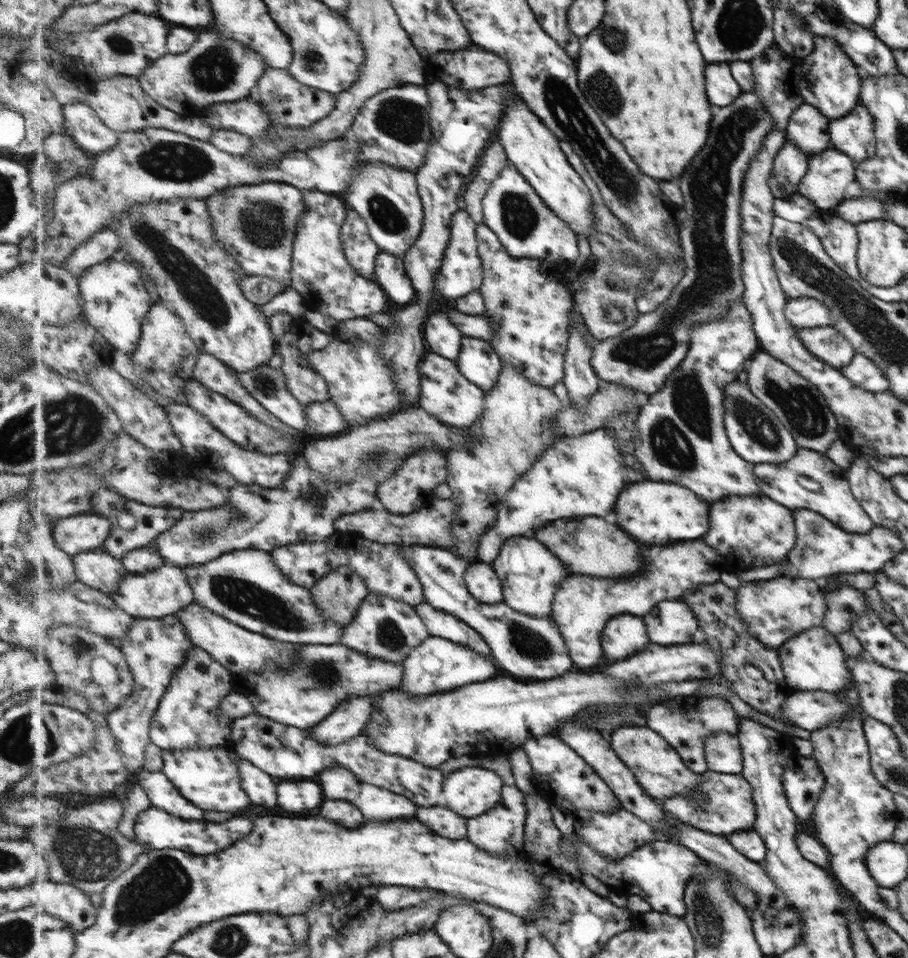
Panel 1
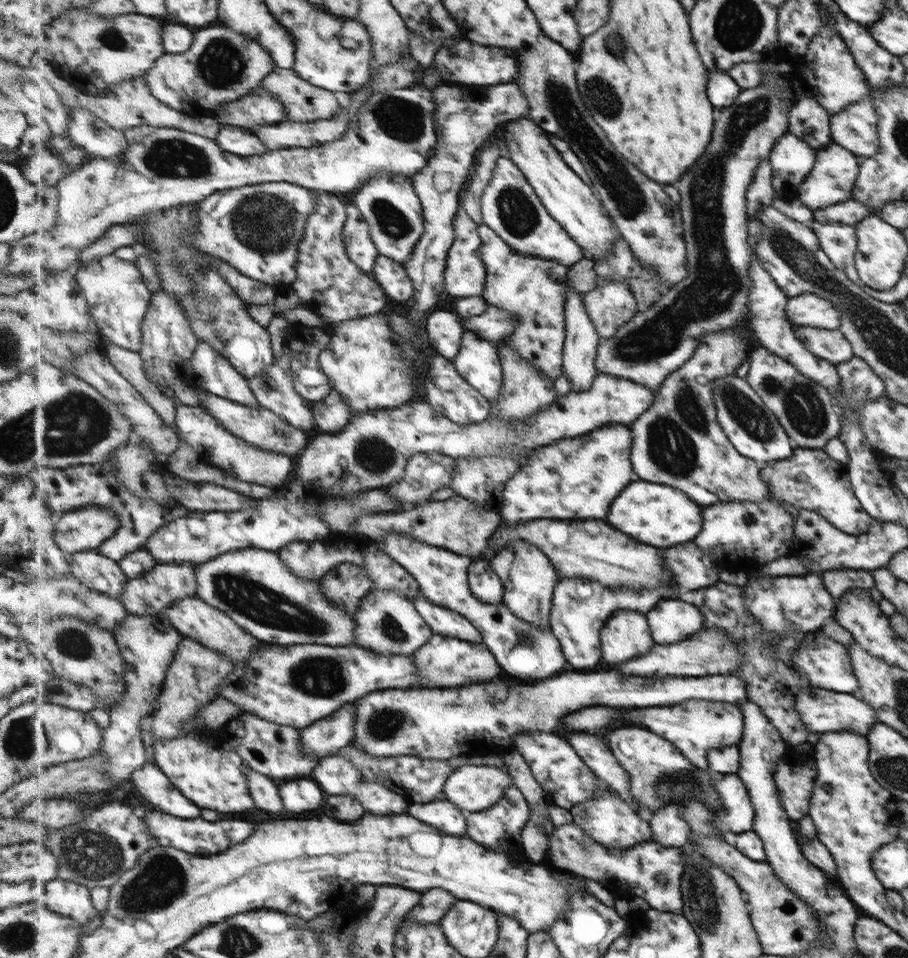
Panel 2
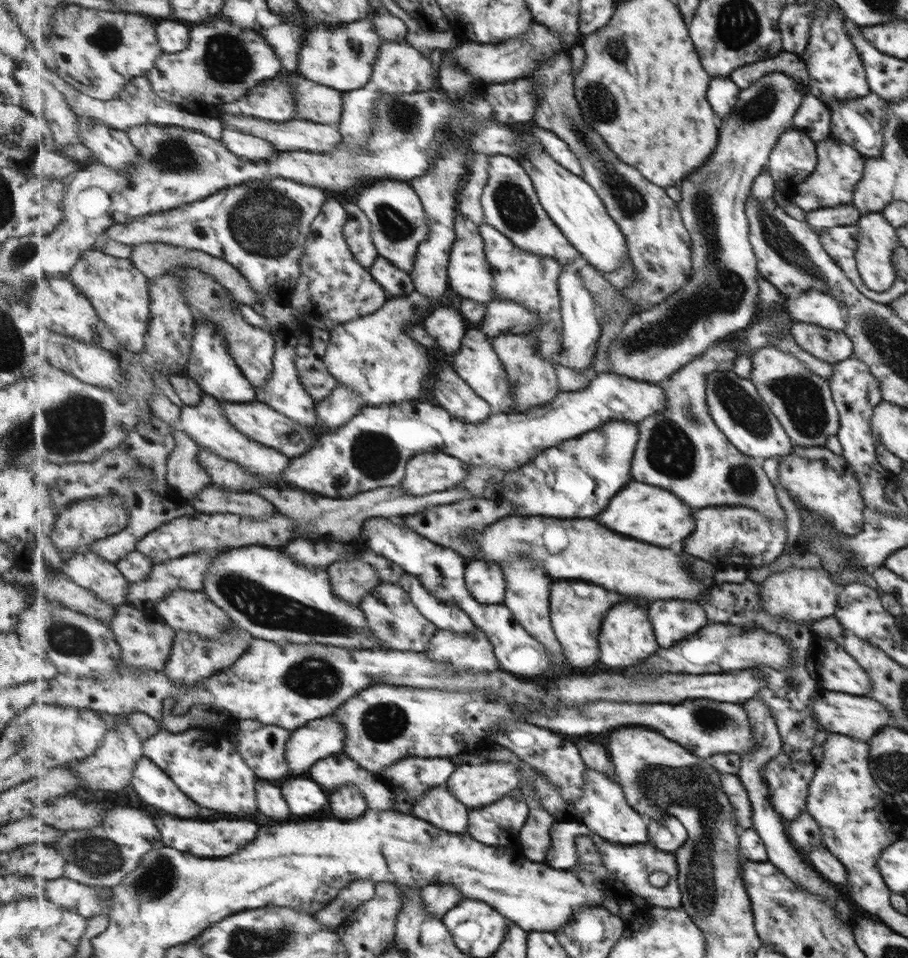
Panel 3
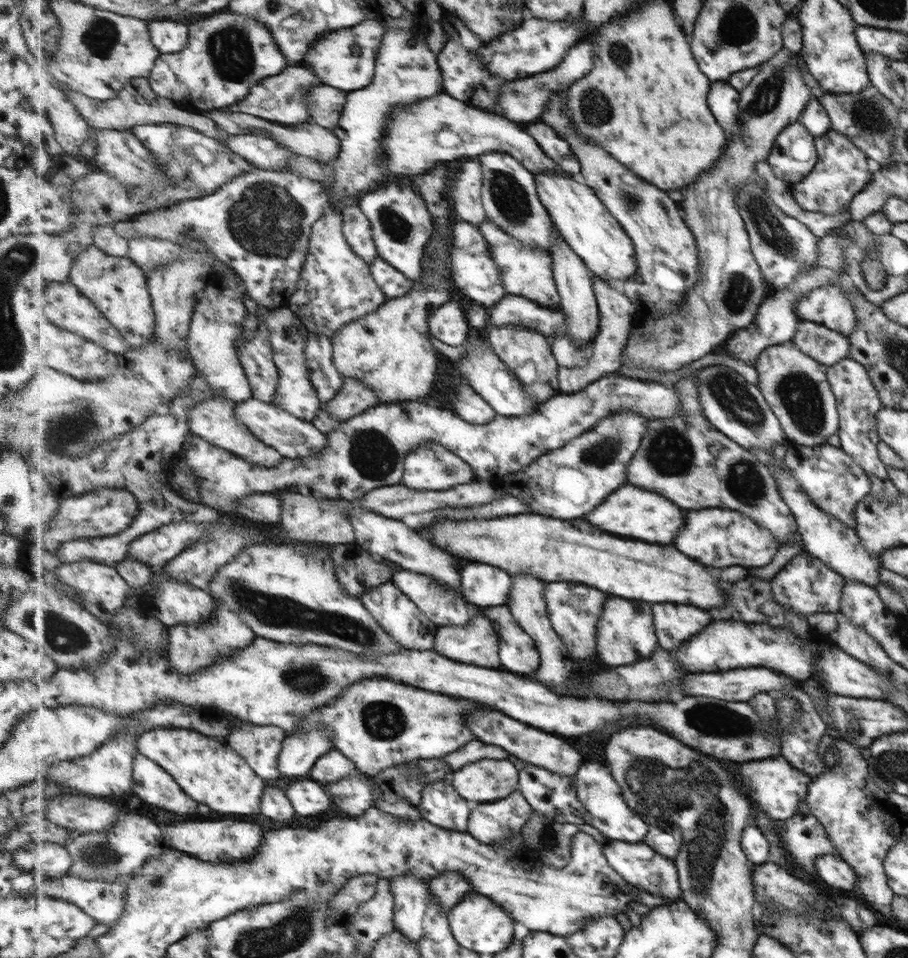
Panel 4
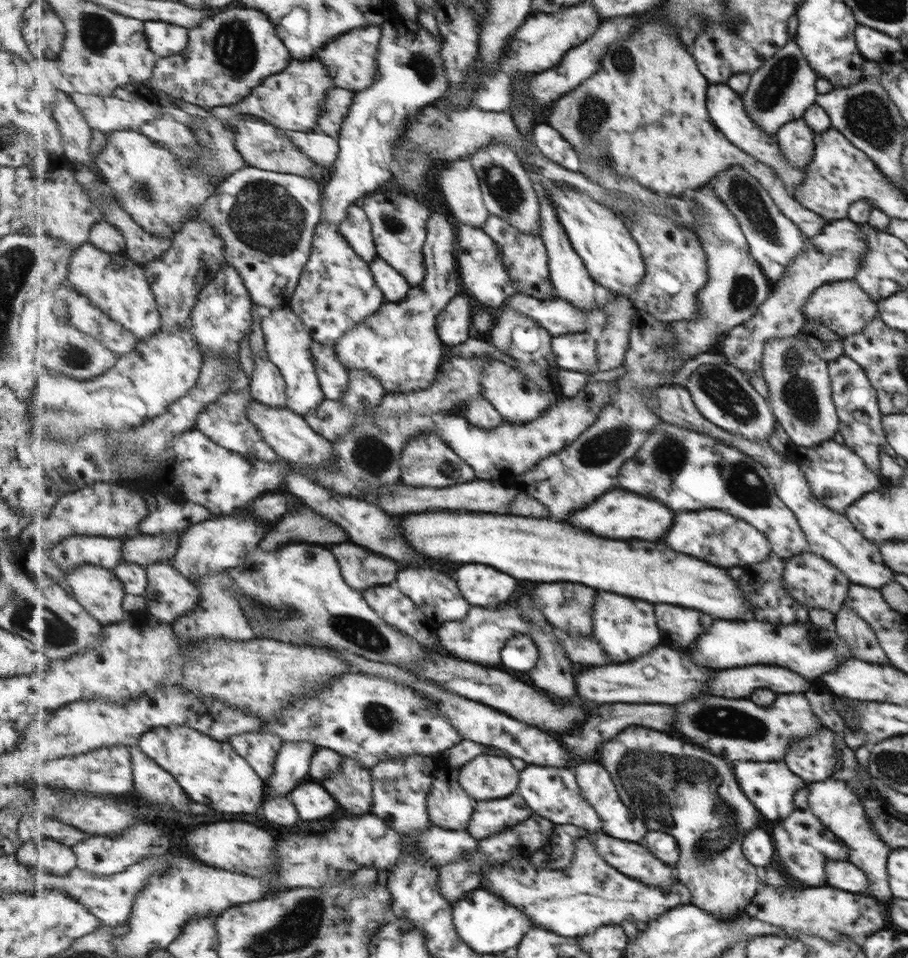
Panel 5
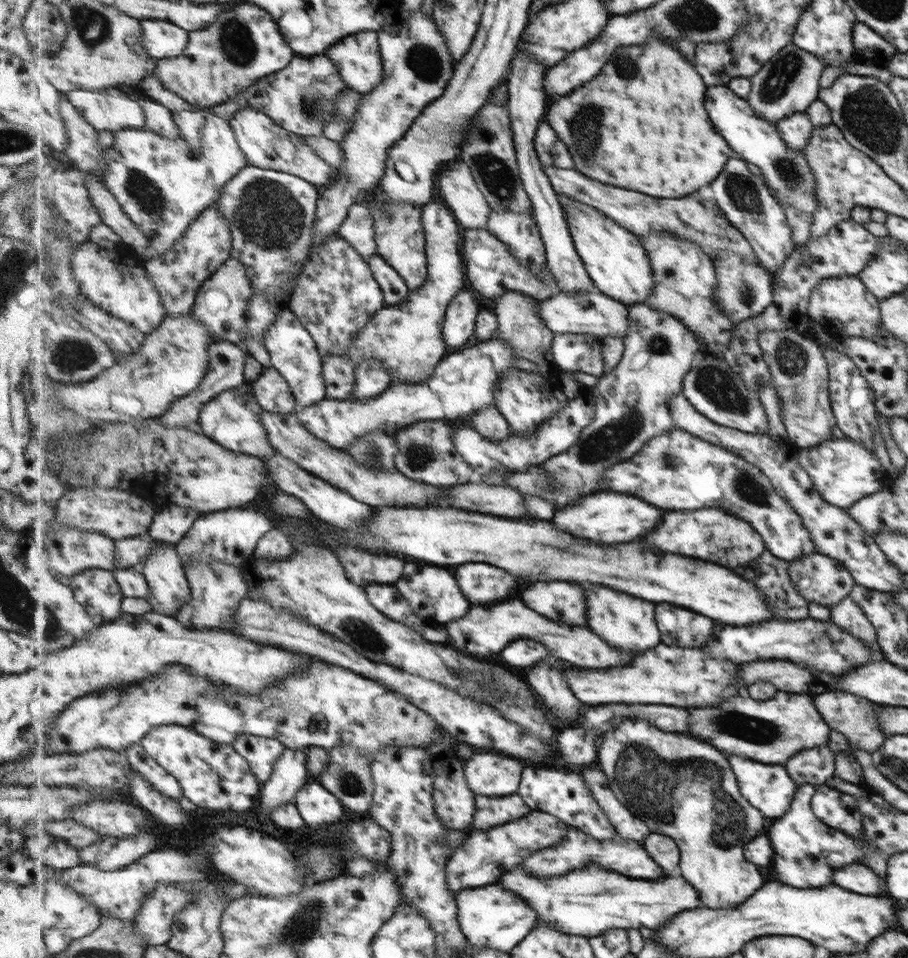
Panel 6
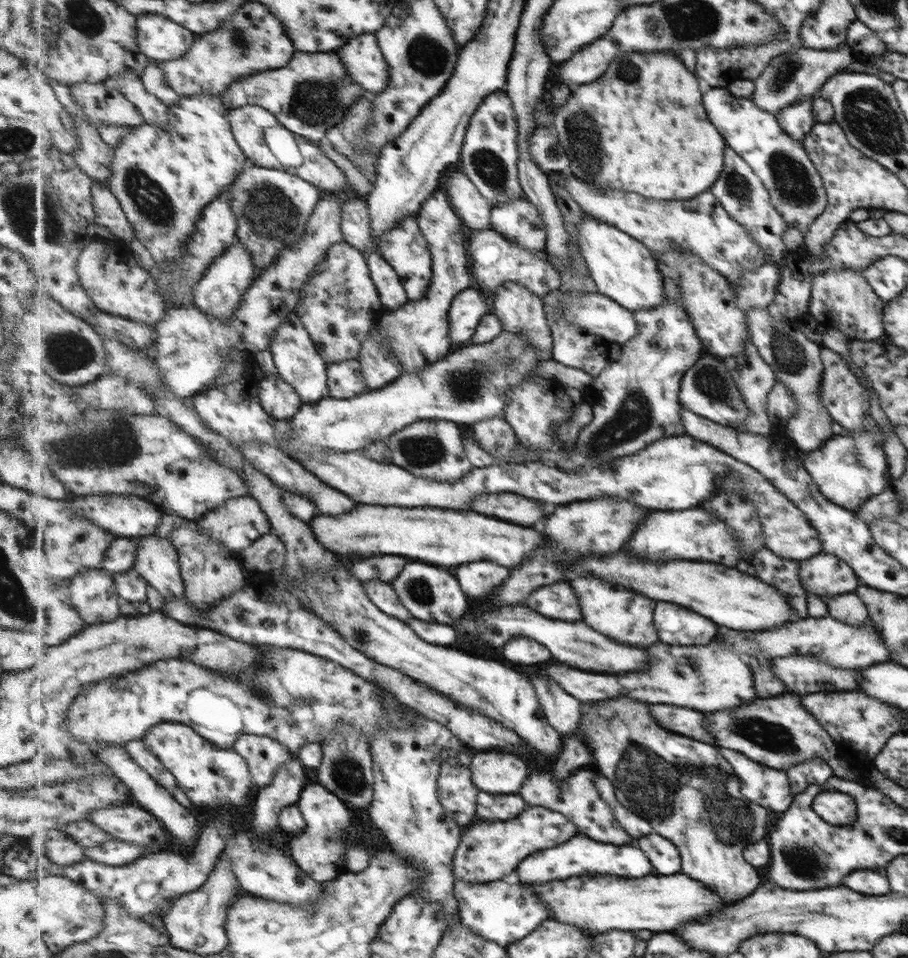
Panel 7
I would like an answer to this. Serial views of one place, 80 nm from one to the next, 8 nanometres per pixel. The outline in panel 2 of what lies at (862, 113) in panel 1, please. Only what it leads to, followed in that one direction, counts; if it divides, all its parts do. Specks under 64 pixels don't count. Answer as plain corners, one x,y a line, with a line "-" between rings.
867,95
840,110
837,114
830,115
830,140
837,146
842,146
845,150
851,151
855,157
870,159
880,148
878,146
877,122
877,110
874,110
874,103

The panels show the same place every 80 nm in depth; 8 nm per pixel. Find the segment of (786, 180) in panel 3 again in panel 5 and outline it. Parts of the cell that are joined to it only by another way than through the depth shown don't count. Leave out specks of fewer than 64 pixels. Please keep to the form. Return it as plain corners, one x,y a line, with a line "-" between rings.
802,117
786,122
773,135
776,144
784,155
784,160
790,166
804,171
806,164
809,164
811,160
814,142
813,132
804,123

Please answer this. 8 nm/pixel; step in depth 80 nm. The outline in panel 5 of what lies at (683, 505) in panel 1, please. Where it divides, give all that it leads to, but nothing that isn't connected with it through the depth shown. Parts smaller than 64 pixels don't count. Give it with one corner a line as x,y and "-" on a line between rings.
613,490
605,496
585,507
579,513
571,516
571,524
585,528
597,536
613,538
613,540
629,540
629,538
641,538
641,540
661,540
673,526
673,510
669,506
663,506
663,502
653,500
649,496
641,496
638,492
629,490

